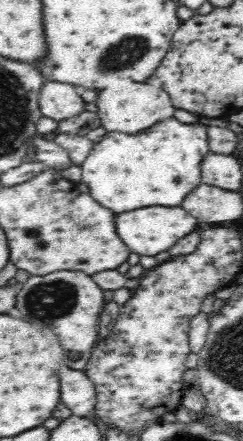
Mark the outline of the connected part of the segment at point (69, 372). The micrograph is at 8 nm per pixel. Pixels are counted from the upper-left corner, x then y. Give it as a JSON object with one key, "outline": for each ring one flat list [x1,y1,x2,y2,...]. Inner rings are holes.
{"outline":[[60,368,60,392,62,402,74,412,74,416,89,416,96,404,96,389,92,379,82,370]]}

